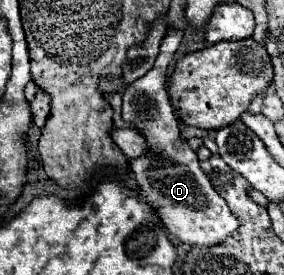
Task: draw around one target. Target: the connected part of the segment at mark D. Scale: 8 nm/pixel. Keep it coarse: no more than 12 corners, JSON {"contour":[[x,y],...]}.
{"contour":[[154,68],[124,90],[122,118],[150,148],[130,162],[168,232],[192,246],[240,224],[180,136],[166,70]]}

